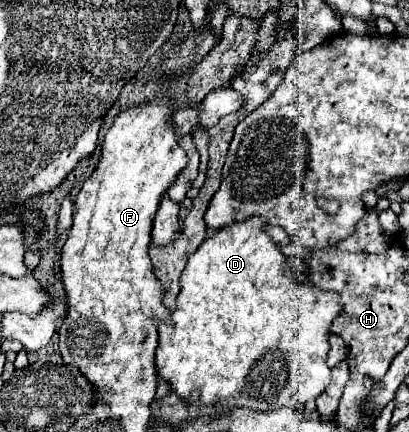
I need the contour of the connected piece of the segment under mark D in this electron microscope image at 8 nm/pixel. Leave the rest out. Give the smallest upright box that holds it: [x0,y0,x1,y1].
[156,216,342,410]

